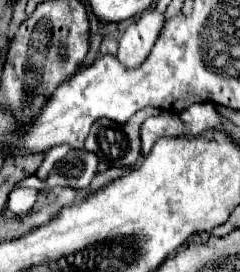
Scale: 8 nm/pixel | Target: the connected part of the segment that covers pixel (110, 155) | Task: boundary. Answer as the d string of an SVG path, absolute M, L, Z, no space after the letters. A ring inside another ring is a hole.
M143 108L141 112L133 114L125 124L99 120L93 124L85 140L85 150L97 154L97 158L103 160L107 166L115 166L115 168L133 166L141 156L139 128L145 122L145 118L157 114L161 114L161 110Z

